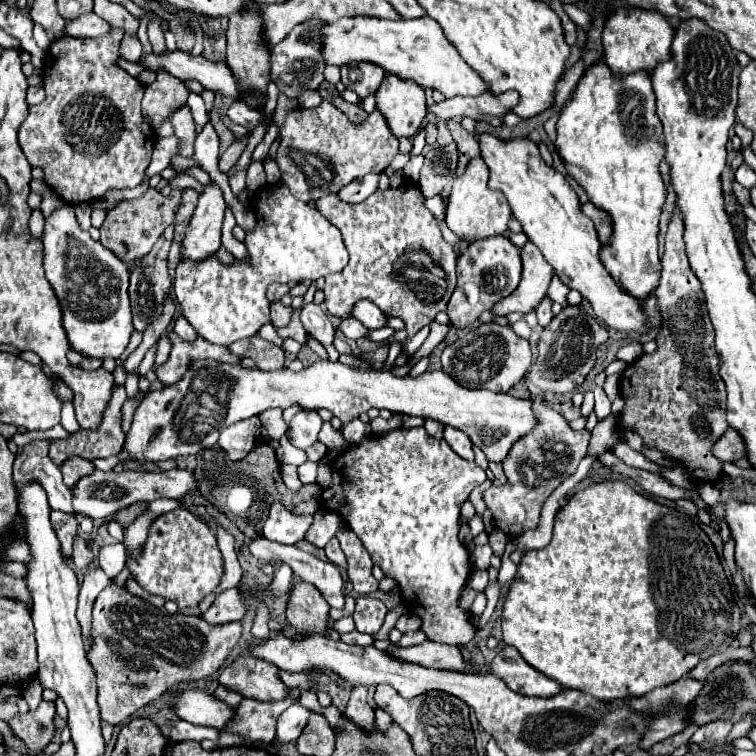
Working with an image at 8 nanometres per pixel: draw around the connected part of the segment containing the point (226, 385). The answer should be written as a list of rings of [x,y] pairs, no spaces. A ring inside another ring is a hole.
[[[198,360],[192,364],[192,368],[184,374],[184,378],[178,384],[164,386],[162,390],[148,392],[140,406],[134,412],[134,426],[126,434],[124,442],[124,452],[132,460],[148,460],[148,462],[162,462],[168,458],[178,458],[178,456],[188,456],[188,454],[198,454],[204,448],[210,448],[216,444],[216,438],[220,438],[220,430],[236,424],[238,420],[256,416],[268,408],[288,408],[292,404],[300,404],[304,410],[316,410],[316,408],[326,408],[334,416],[342,420],[342,424],[348,424],[360,414],[368,412],[370,408],[388,408],[390,412],[400,412],[400,414],[410,414],[410,416],[422,416],[422,418],[432,418],[442,422],[444,426],[454,426],[470,436],[470,440],[486,454],[490,462],[502,462],[510,448],[514,446],[516,440],[520,440],[524,434],[530,434],[534,426],[538,426],[538,418],[534,416],[532,410],[532,400],[520,400],[510,394],[496,394],[490,390],[470,390],[460,384],[456,384],[448,374],[442,370],[434,372],[424,372],[418,378],[396,378],[390,372],[380,372],[380,370],[356,370],[350,366],[344,366],[342,362],[316,362],[300,372],[290,372],[288,368],[282,368],[278,372],[266,372],[258,368],[244,368],[240,364],[224,364],[216,360]]]

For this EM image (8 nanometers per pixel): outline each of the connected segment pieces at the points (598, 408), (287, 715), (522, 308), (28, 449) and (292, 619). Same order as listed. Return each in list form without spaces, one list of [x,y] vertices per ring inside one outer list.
[[[596,386],[593,393],[595,400],[594,412],[598,421],[600,421],[611,413],[611,402],[602,387]]]
[[[292,704],[288,710],[284,710],[276,724],[276,744],[288,744],[294,742],[302,728],[308,722],[308,710],[300,704]]]
[[[526,242],[522,248],[522,282],[512,292],[512,296],[504,298],[500,304],[492,308],[496,314],[508,314],[508,312],[530,312],[534,310],[540,300],[546,296],[546,290],[550,286],[550,280],[554,276],[552,266],[548,266],[546,258],[532,246],[532,242]]]
[[[36,440],[29,443],[16,456],[14,482],[20,484],[28,478],[34,478],[44,486],[52,510],[72,512],[70,490],[68,490],[68,486],[64,486],[60,468],[52,462],[52,458],[48,458],[47,440]]]
[[[298,580],[290,590],[286,620],[298,634],[324,634],[328,622],[328,602],[322,598],[316,586]]]

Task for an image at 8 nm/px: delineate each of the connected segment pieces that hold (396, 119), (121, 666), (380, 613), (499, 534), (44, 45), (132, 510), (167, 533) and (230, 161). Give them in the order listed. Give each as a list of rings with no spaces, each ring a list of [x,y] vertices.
[[[386,74],[376,94],[376,108],[384,114],[396,138],[414,136],[426,116],[424,88],[416,82],[404,82],[396,74]]]
[[[108,584],[92,610],[92,646],[88,660],[98,676],[98,704],[102,720],[122,724],[138,708],[164,698],[180,684],[210,678],[242,636],[242,622],[212,626],[200,616],[168,614],[116,584]]]
[[[360,596],[355,602],[352,616],[356,630],[366,632],[366,634],[376,634],[380,630],[380,626],[384,624],[384,616],[386,616],[388,608],[384,606],[384,602],[376,600],[376,598],[368,598],[368,596]]]
[[[494,528],[494,530],[490,532],[490,546],[492,546],[492,552],[494,552],[496,556],[502,558],[504,548],[506,548],[506,542],[508,542],[508,536],[506,536],[502,530]]]
[[[39,24],[34,25],[33,37],[37,45],[44,51],[47,51],[52,44],[52,41],[48,38],[45,30]]]
[[[138,502],[138,504],[132,504],[132,506],[126,506],[124,510],[118,510],[116,512],[116,522],[126,530],[138,516],[142,516],[146,510],[148,510],[148,502]]]
[[[184,504],[154,518],[140,554],[128,554],[126,566],[132,578],[146,592],[176,602],[180,610],[196,608],[208,594],[212,594],[220,586],[224,576],[224,558],[214,532]]]
[[[247,134],[242,140],[232,142],[222,156],[220,156],[220,172],[226,174],[240,160],[240,156],[242,156],[242,152],[244,152],[247,145],[248,136]]]

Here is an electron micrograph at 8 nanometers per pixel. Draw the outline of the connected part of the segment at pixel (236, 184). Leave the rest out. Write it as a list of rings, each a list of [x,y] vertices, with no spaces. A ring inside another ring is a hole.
[[[240,171],[236,175],[229,178],[229,184],[233,194],[238,195],[247,189],[246,187],[246,171]]]

